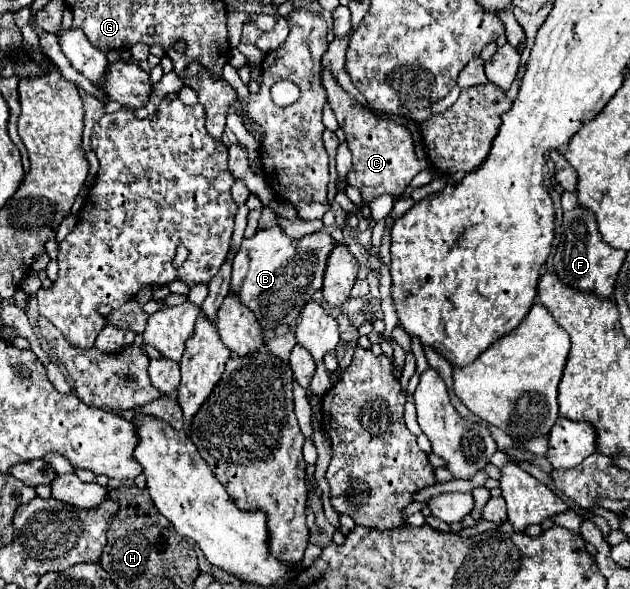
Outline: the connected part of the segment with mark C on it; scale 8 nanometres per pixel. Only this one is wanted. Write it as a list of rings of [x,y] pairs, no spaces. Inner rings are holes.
[[[329,68],[323,70],[323,86],[327,90],[329,106],[335,112],[337,122],[345,132],[347,146],[353,154],[353,170],[347,174],[347,184],[355,186],[365,202],[371,202],[381,194],[401,196],[409,186],[409,182],[415,178],[415,174],[419,174],[429,166],[427,160],[417,158],[411,132],[403,124],[395,120],[383,120],[371,114],[367,108],[363,108],[351,94],[347,94],[337,84]]]

